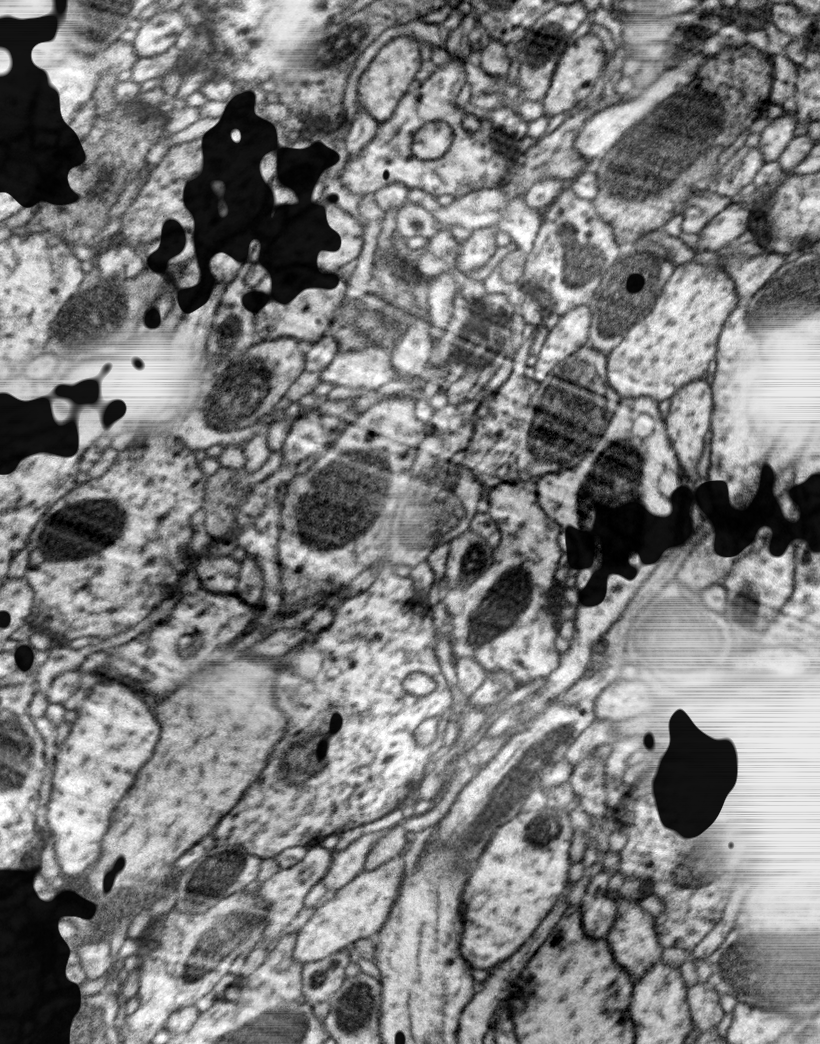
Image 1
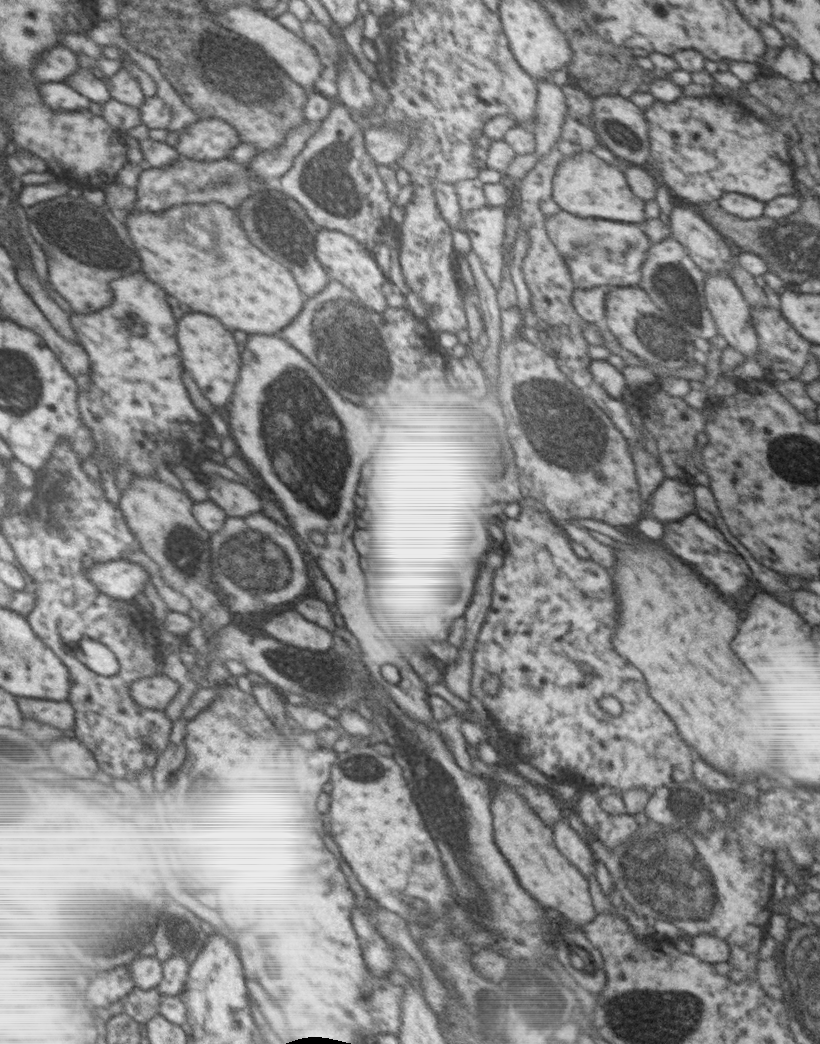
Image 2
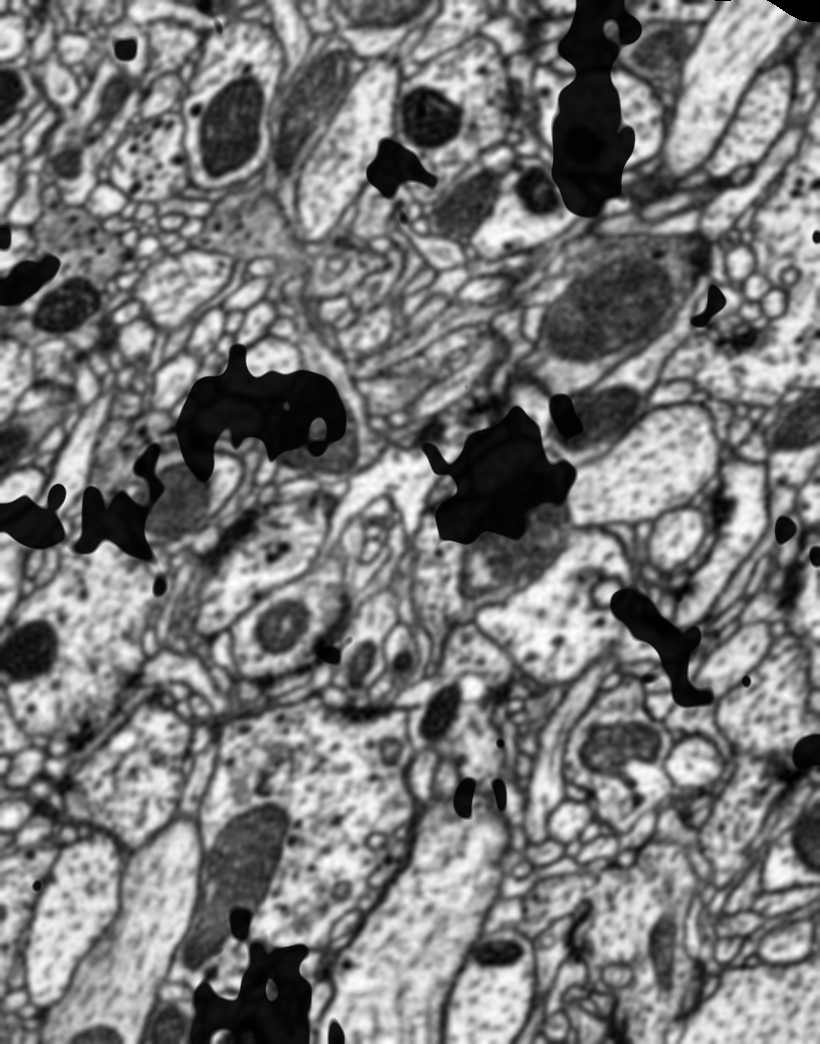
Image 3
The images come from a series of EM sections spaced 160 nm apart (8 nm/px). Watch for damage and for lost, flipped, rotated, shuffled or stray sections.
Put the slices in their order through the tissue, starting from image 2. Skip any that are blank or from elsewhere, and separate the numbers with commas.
2, 1, 3

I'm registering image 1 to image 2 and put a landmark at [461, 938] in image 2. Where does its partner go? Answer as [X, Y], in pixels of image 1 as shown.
[424, 982]

